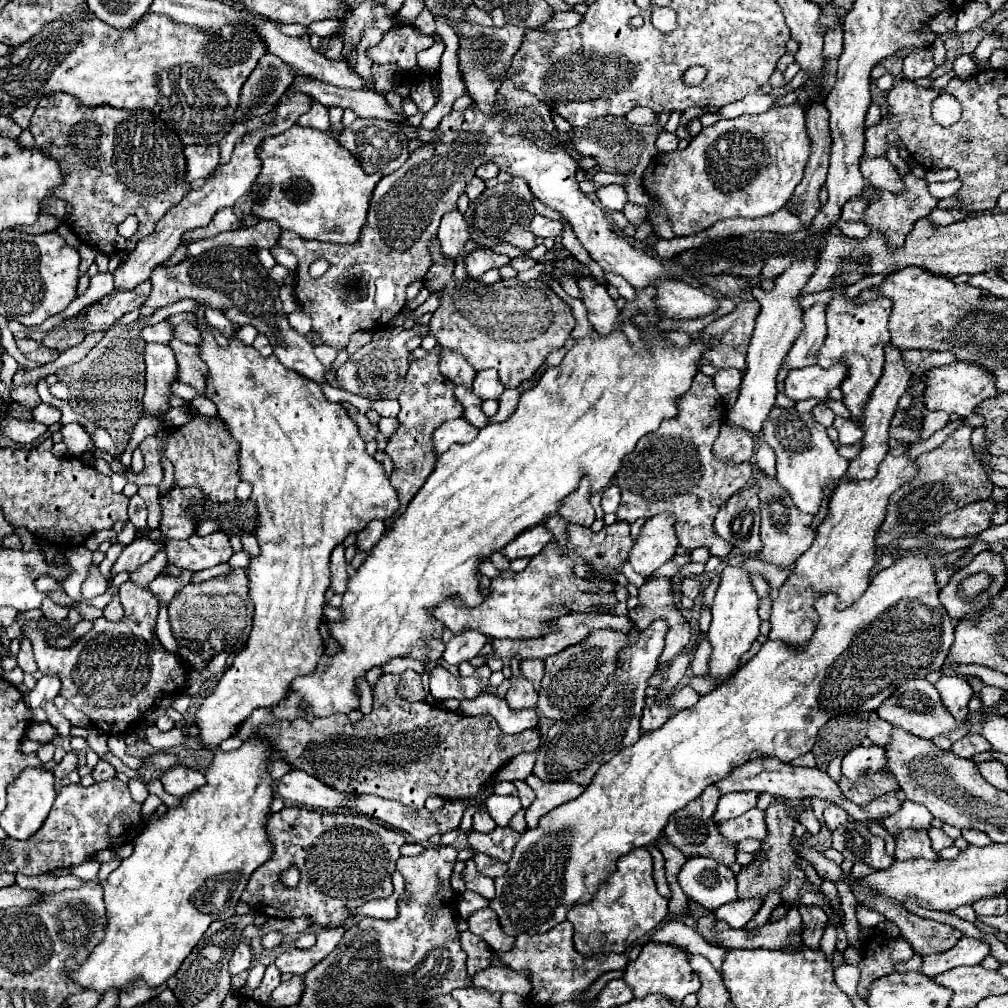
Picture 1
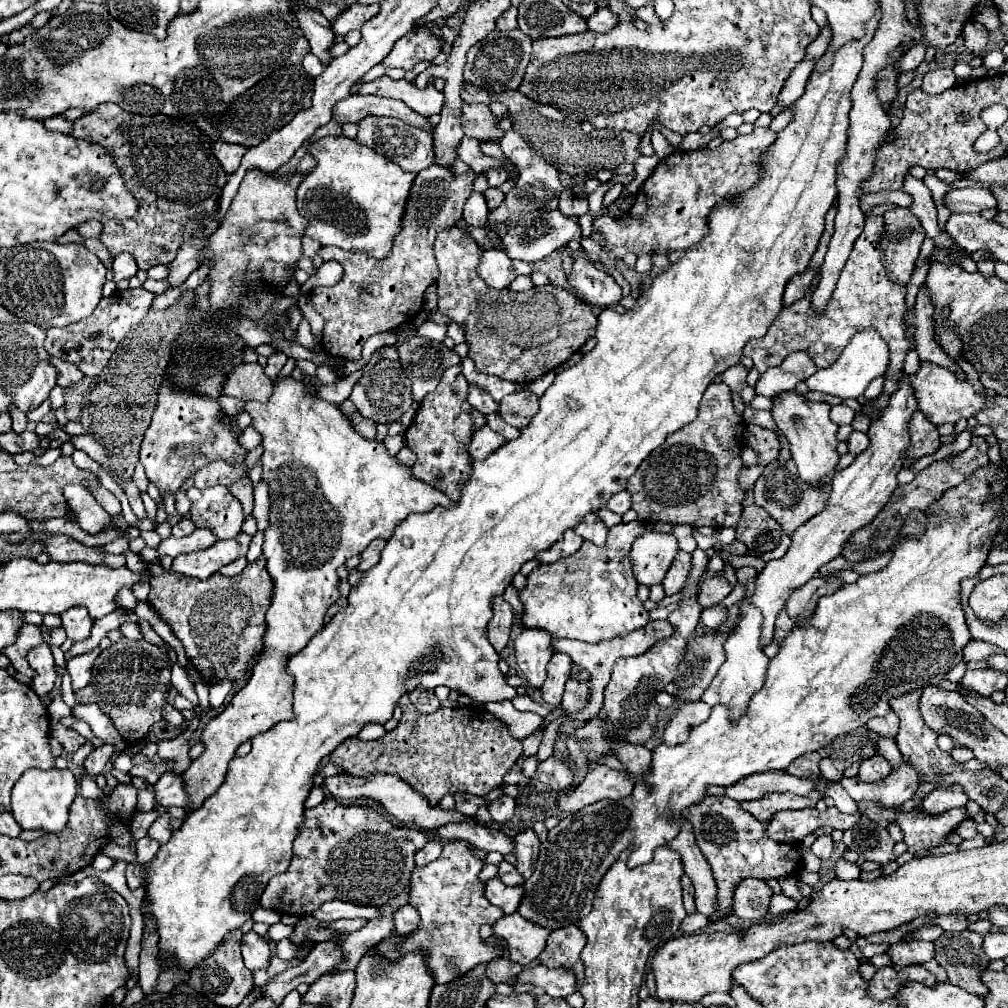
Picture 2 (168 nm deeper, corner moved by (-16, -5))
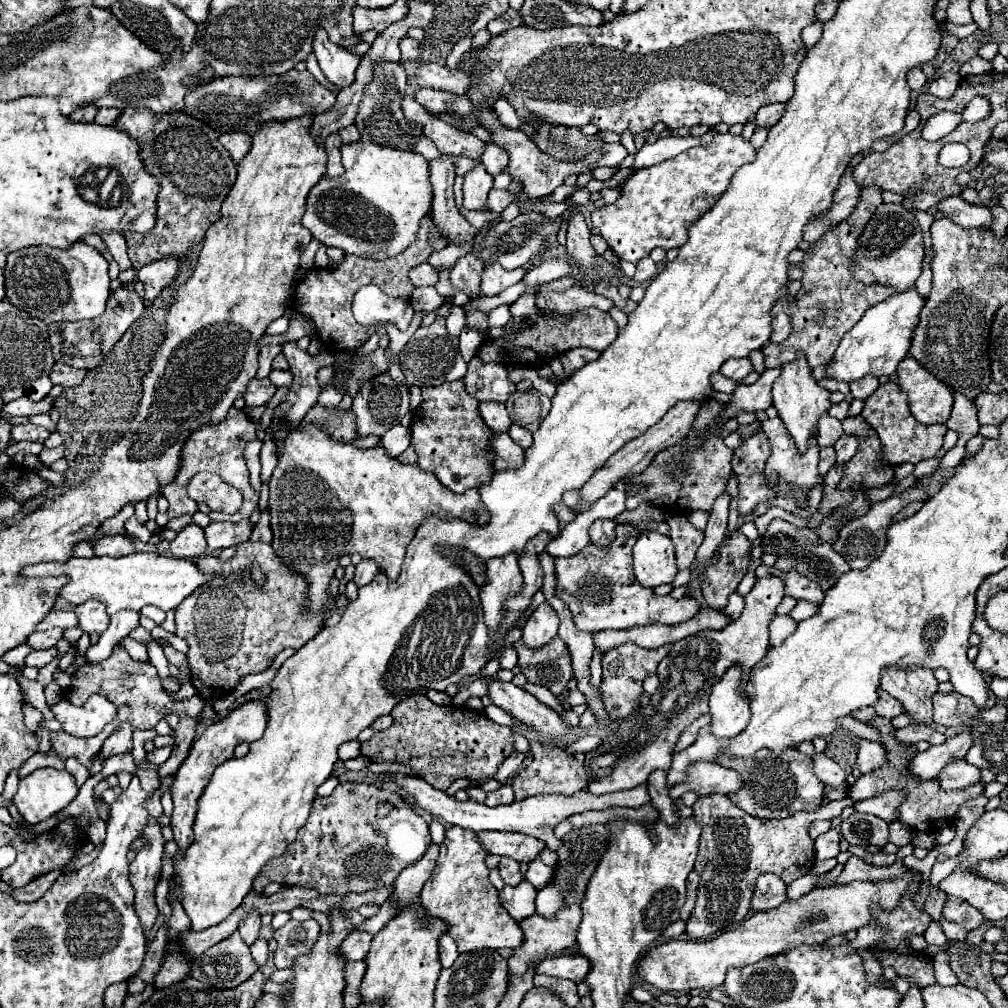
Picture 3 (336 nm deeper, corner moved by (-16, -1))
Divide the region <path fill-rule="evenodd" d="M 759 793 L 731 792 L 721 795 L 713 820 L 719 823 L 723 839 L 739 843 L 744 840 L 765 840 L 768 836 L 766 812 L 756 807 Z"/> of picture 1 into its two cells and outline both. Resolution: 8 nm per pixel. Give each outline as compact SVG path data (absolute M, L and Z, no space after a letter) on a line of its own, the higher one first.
M731 792L721 795L713 820L721 823L742 816L752 808L757 808L759 793L749 792Z
M752 808L742 816L719 823L719 834L723 839L739 843L744 840L765 840L768 836L766 812L760 808Z

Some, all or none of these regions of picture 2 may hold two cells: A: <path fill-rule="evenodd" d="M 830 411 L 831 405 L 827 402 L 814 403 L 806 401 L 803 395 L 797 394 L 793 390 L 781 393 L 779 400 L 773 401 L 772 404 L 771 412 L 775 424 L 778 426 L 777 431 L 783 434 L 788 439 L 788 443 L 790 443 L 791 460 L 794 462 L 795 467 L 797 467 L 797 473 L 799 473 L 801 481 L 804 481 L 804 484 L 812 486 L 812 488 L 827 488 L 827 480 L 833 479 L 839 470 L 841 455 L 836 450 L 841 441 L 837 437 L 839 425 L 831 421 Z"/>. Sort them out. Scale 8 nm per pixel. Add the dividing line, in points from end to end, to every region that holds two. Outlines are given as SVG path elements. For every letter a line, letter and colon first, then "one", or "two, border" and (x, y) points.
A: one

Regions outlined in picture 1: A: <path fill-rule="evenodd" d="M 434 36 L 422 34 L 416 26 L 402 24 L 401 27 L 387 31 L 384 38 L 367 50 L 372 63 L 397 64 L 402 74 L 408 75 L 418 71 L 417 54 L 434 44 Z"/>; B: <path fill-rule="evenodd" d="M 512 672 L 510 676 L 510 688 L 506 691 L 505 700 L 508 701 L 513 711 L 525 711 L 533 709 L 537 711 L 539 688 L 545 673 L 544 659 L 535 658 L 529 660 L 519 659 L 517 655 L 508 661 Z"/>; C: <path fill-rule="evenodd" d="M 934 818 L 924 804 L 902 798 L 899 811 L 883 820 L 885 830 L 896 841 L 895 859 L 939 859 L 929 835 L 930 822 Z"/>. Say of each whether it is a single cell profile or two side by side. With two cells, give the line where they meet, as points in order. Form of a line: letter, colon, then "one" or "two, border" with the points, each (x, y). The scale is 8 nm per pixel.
A: one
B: two, border (521, 661), (520, 672), (537, 690)
C: two, border (928, 829), (904, 829), (894, 838)

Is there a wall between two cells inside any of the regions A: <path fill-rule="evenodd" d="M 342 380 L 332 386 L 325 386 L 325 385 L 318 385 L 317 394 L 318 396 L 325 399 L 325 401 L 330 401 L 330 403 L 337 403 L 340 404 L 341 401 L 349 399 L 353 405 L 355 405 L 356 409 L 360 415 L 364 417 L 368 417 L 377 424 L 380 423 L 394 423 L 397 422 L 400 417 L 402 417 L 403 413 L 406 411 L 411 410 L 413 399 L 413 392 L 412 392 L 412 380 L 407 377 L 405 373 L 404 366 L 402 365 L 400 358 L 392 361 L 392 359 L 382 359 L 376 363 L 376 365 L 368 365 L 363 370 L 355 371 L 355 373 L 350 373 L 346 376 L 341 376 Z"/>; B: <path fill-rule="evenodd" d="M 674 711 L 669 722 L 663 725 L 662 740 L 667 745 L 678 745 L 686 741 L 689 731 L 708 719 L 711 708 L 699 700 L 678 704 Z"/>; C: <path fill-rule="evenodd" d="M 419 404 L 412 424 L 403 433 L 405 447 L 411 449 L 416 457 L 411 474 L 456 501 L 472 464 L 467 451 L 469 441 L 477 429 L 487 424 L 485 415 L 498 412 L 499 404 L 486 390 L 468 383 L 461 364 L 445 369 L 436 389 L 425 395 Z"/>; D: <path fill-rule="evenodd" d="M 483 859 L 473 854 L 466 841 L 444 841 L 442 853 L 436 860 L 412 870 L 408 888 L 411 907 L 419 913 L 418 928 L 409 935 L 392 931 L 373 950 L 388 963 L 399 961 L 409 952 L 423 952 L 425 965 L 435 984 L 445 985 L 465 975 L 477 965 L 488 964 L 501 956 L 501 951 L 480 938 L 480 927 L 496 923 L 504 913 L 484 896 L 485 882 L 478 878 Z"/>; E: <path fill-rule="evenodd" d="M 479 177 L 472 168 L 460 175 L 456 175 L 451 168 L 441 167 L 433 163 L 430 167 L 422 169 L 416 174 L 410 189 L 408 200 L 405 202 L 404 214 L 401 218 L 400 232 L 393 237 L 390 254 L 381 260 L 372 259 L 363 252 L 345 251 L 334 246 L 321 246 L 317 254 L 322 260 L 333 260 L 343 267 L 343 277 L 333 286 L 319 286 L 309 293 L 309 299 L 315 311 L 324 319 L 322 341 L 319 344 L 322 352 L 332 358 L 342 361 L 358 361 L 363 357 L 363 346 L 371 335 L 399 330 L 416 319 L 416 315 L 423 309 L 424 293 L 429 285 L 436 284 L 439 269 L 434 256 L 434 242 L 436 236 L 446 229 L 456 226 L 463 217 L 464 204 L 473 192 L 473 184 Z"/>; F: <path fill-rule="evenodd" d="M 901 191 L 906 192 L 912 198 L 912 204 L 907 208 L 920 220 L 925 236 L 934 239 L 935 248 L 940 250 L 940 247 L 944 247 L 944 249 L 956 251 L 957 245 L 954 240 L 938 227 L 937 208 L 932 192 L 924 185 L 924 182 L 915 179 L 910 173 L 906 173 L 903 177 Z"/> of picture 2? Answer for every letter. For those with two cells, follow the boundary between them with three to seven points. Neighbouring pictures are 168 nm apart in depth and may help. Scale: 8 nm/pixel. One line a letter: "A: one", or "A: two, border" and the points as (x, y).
A: two, border (363, 370), (362, 374), (354, 382), (348, 396), (349, 398)
B: one
C: two, border (469, 384), (466, 400), (473, 408), (476, 408), (484, 415)
D: one
E: one
F: one

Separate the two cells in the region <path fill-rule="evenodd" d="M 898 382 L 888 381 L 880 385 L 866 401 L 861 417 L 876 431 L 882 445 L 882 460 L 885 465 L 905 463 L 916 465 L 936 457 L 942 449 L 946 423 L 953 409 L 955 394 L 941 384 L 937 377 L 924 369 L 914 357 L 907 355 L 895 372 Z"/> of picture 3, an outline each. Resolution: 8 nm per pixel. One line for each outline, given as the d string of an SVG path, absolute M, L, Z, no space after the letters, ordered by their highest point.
M907 355L895 372L898 387L906 393L908 406L916 420L925 424L946 424L953 409L955 394L937 377Z
M888 381L880 385L866 401L861 417L876 431L882 445L882 460L885 465L897 466L905 463L916 465L921 461L936 457L942 449L944 435L948 431L946 424L925 424L914 418L908 406L906 393L897 383Z

